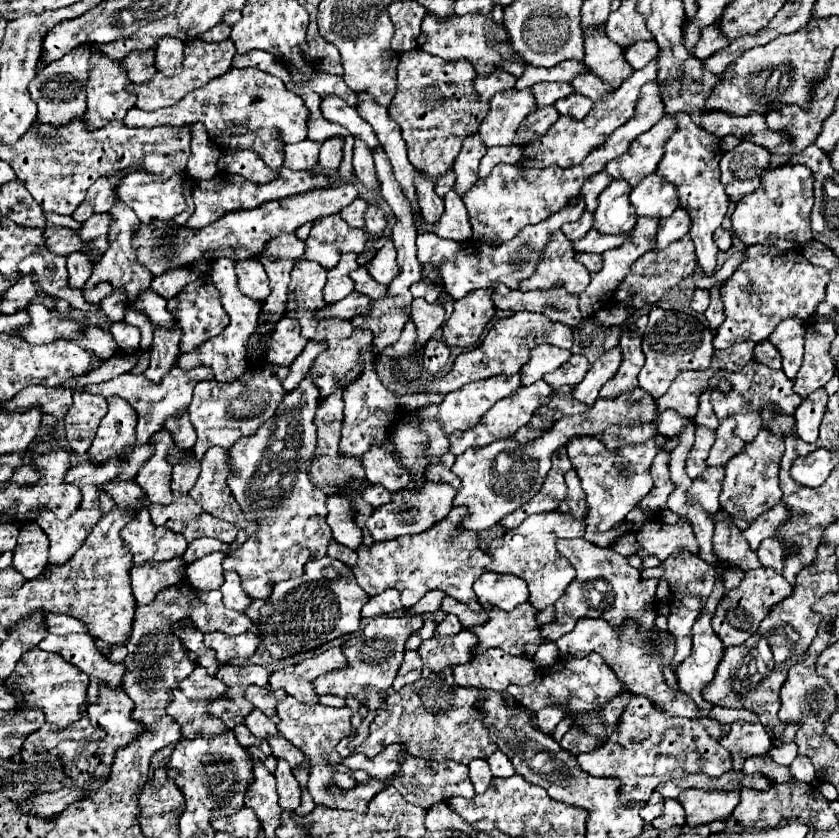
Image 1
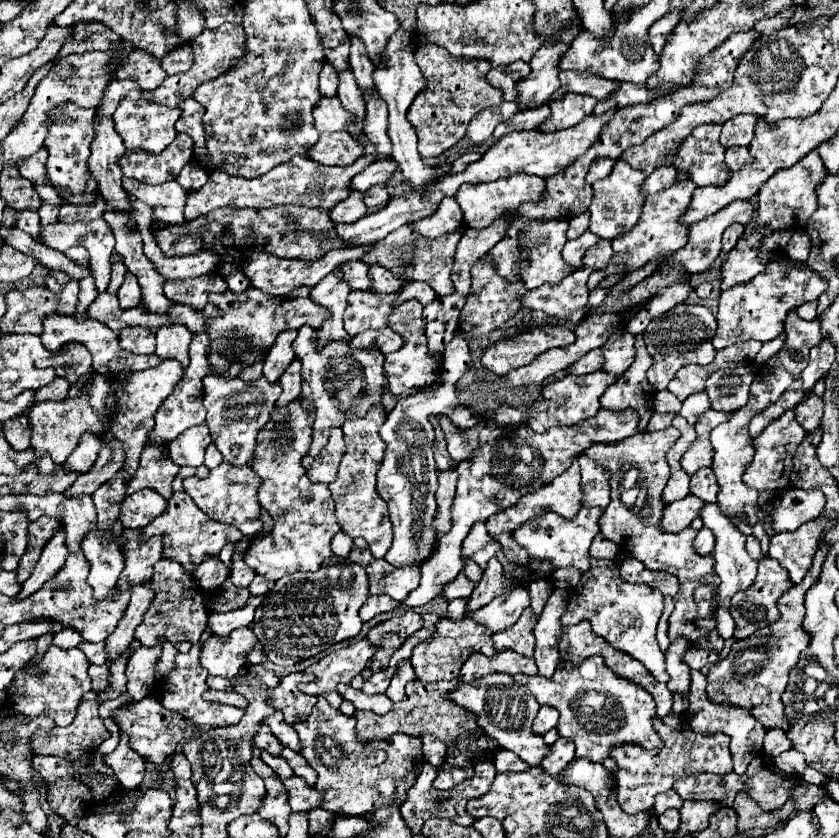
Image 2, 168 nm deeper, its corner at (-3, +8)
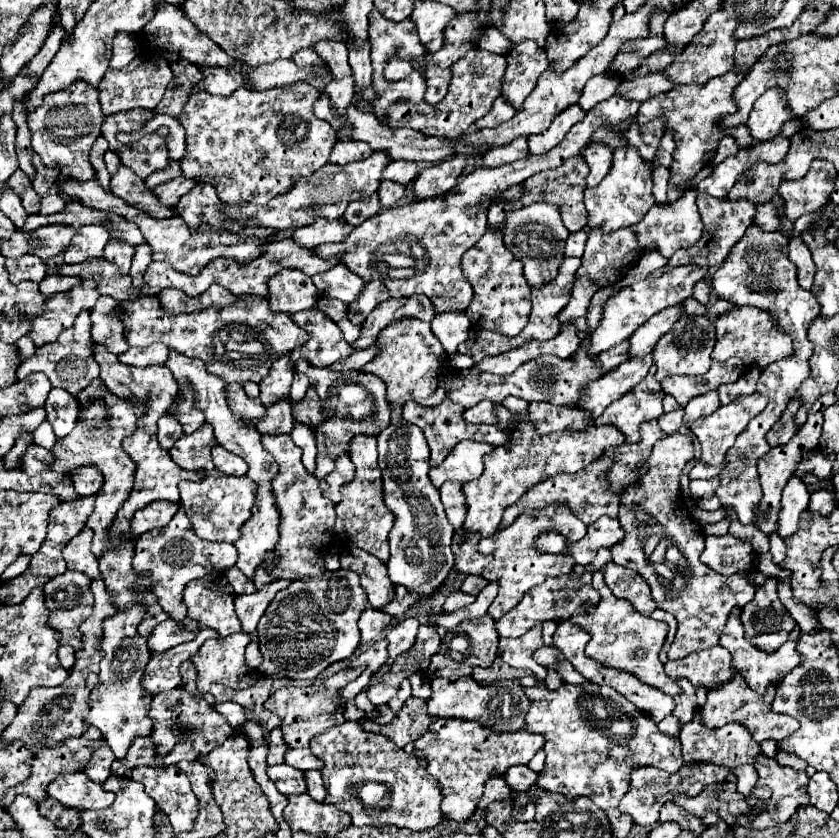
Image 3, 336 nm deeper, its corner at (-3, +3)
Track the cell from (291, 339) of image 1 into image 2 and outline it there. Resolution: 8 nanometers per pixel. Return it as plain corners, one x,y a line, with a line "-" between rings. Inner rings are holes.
284,330
276,336
276,342
272,344
272,348
268,350
266,358
264,358
264,376
272,382
276,382
284,368
292,362
294,358
294,348
292,342
296,340
296,330

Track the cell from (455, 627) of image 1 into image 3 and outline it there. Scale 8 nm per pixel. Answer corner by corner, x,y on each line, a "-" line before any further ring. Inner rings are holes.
454,589
448,597
446,597
446,603
444,603
444,611
456,611
456,609
462,609
462,607
468,607
470,603
474,603
476,597
474,595
468,595
468,593
462,593
458,589

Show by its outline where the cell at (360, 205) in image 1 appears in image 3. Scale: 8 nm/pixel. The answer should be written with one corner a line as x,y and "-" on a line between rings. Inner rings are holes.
316,221
312,225
306,225
306,227
300,227
294,231
292,239
306,247
306,249
314,249
322,243
338,243
338,241
344,241
344,237
352,231
354,227
352,225
342,225
338,221

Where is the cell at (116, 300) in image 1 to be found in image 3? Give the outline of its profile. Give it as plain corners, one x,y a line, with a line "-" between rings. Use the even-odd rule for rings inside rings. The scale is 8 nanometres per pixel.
148,243
138,245
134,261
132,261
132,269
130,269
130,275
134,279
134,287
140,285
140,281
144,281
142,277
144,277
144,273
146,273
150,263
152,263
152,247

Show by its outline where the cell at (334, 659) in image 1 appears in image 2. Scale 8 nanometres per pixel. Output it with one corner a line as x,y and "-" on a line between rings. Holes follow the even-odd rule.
366,640
340,648
338,652
332,652
322,660
318,660
316,664
304,668
304,674
312,674
314,680
300,684
300,690
304,694
324,696
330,706
338,708
342,698
336,692
336,684
338,682
350,684
350,680
366,668
366,662
372,658
372,654
374,648

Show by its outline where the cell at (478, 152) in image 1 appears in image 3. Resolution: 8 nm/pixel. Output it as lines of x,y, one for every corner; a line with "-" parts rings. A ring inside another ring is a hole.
498,97
490,109
490,113
486,113
480,121
476,121
478,129
486,129
486,127
492,127
492,125
500,125
508,119
512,119
516,113
516,109
512,105
508,105
508,99
504,97

